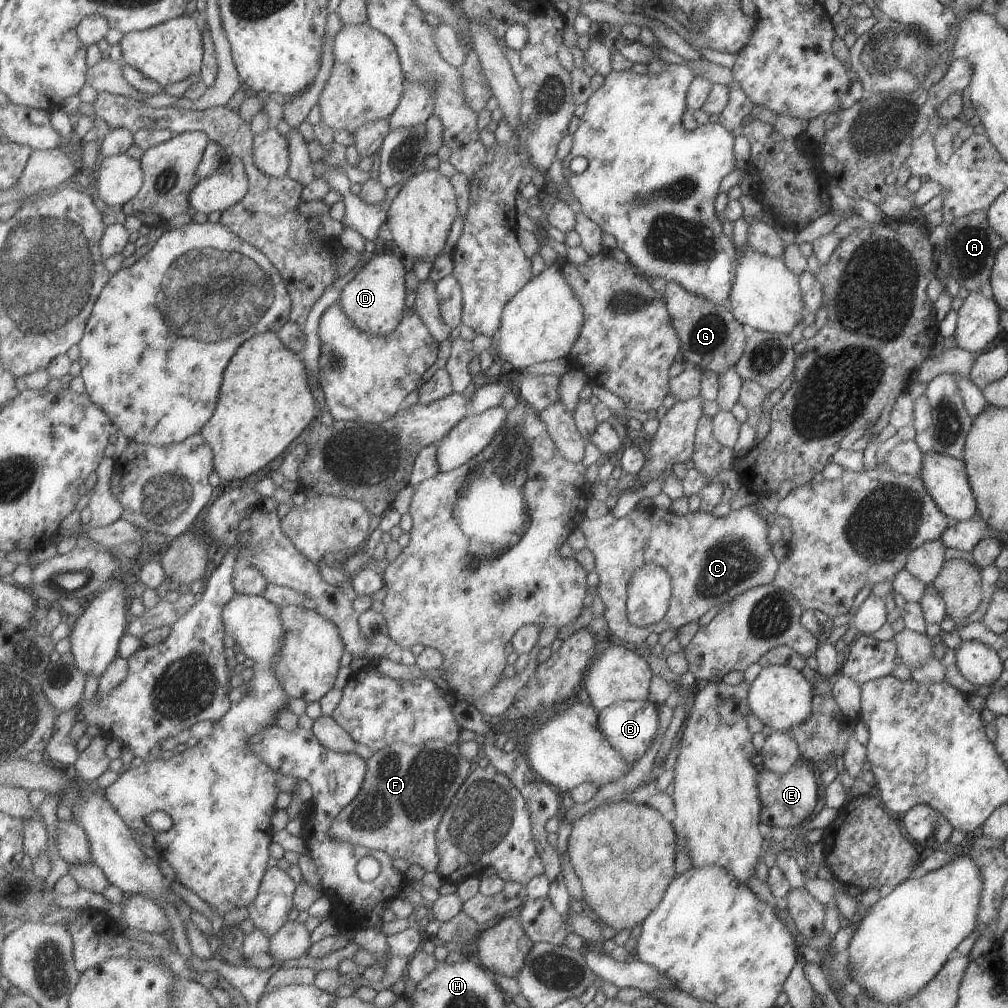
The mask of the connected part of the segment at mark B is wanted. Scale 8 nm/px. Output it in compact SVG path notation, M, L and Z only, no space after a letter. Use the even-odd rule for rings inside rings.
M647 699L642 701L620 701L608 707L602 708L598 712L599 730L608 739L608 744L617 750L626 761L632 764L652 743L658 727L658 708Z

